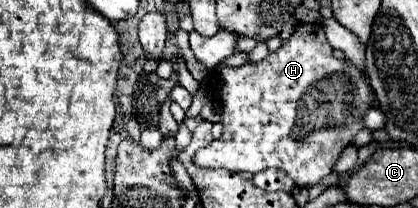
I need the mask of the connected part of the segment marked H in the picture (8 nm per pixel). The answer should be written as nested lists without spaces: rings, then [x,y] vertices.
[[[297,24],[291,38],[261,62],[249,62],[237,68],[223,66],[213,70],[209,82],[211,102],[221,114],[221,136],[197,152],[195,162],[203,168],[229,168],[235,172],[261,172],[277,168],[289,174],[295,186],[311,188],[321,184],[333,172],[343,148],[363,130],[363,116],[373,106],[375,94],[367,76],[349,60],[337,60],[329,46],[323,26]]]

